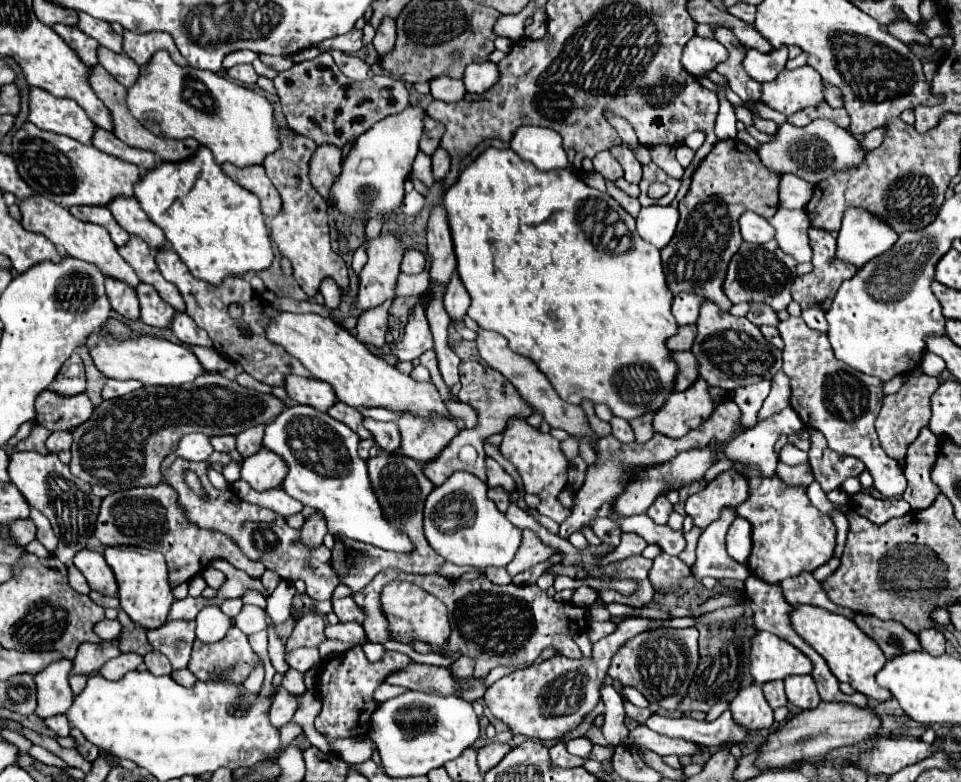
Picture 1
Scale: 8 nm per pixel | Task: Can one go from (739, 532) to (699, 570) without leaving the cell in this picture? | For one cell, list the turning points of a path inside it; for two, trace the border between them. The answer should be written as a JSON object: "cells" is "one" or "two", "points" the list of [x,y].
{"cells":"two","points":[[737,516],[728,529],[725,540],[726,549],[728,555],[734,561],[747,564]]}

